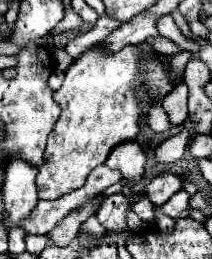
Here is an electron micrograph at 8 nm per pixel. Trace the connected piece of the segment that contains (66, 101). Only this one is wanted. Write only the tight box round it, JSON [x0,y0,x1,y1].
[37,45,141,199]

